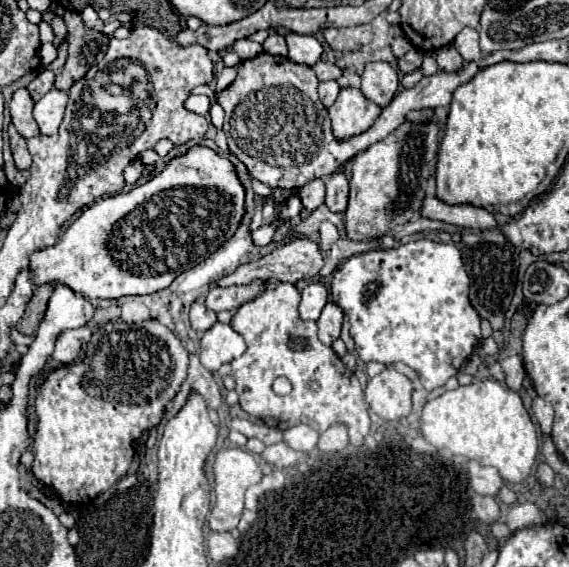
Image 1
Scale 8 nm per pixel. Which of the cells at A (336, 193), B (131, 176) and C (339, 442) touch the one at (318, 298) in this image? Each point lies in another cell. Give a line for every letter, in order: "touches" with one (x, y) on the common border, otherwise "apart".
A: apart
B: apart
C: apart

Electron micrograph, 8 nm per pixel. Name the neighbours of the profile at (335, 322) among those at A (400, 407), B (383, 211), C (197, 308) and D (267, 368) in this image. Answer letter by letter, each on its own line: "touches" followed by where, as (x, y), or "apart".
A: apart
B: apart
C: apart
D: touches (319, 338)

